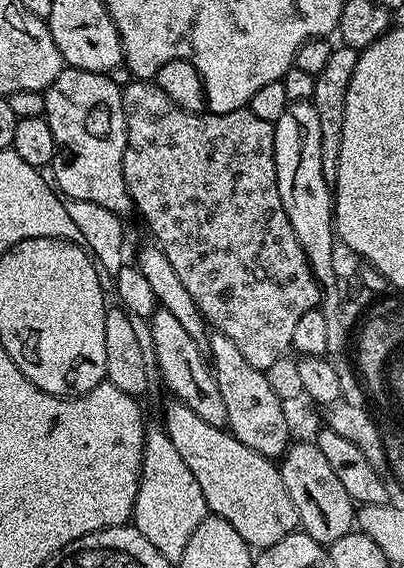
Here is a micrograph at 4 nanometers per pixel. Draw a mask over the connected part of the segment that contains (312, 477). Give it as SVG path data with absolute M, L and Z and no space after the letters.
M291 442L285 455L280 459L280 470L284 489L288 489L288 497L292 497L292 505L296 505L296 513L301 530L311 535L318 543L329 545L340 541L356 527L356 504L354 498L344 489L344 485L336 477L336 472L328 466L324 453L320 453L317 442Z

